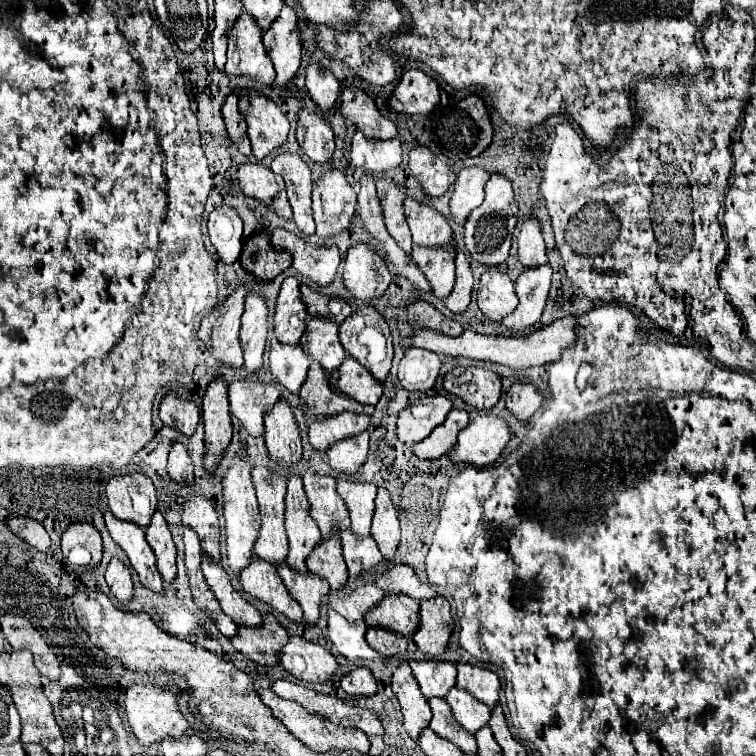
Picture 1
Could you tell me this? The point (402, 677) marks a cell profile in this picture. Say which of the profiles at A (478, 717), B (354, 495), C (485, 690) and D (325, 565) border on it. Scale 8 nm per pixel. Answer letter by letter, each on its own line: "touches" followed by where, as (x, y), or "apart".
A: apart
B: apart
C: apart
D: apart

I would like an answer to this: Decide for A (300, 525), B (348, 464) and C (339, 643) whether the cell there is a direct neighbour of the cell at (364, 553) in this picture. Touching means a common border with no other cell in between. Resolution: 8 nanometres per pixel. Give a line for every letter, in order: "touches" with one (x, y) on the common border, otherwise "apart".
A: apart
B: apart
C: apart

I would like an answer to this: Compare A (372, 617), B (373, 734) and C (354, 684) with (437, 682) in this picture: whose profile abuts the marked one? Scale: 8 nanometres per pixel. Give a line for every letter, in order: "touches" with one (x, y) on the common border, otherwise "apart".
A: apart
B: apart
C: apart

